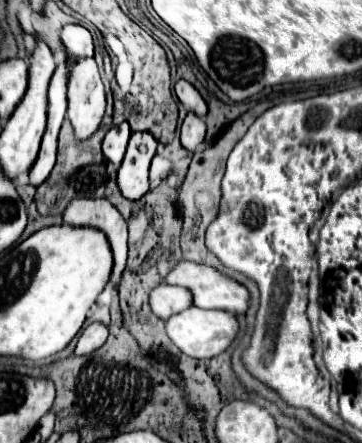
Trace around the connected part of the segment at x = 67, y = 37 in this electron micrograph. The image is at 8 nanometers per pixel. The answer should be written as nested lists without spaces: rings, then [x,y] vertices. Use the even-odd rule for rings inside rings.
[[[67,24],[61,30],[61,42],[65,46],[65,50],[69,50],[69,54],[73,54],[77,58],[77,54],[81,54],[81,58],[85,56],[93,56],[93,38],[91,32],[79,24]]]

